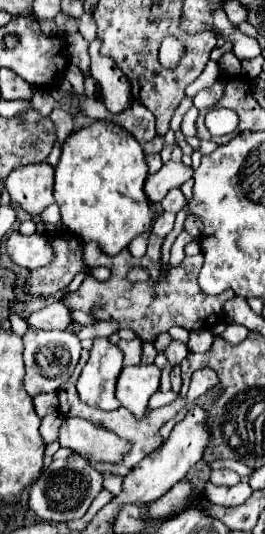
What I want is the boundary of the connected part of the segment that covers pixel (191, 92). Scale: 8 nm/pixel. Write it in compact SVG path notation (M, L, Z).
M209 60L202 74L187 88L185 89L185 95L191 99L197 94L202 88L211 86L220 77L218 63Z

